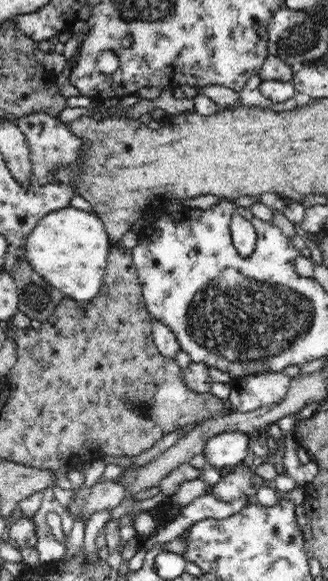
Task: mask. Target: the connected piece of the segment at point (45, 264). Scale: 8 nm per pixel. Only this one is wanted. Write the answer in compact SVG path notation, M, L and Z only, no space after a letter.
M67 207L43 216L30 231L24 246L27 261L52 286L64 292L65 296L78 302L91 301L105 283L109 250L113 242L109 239L102 219L93 212L84 212Z

